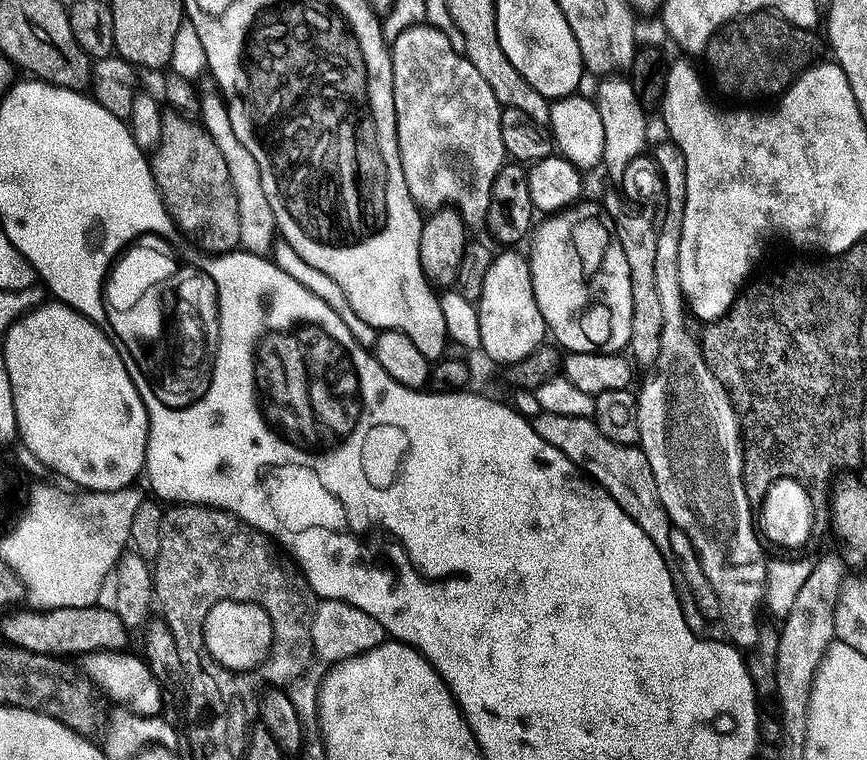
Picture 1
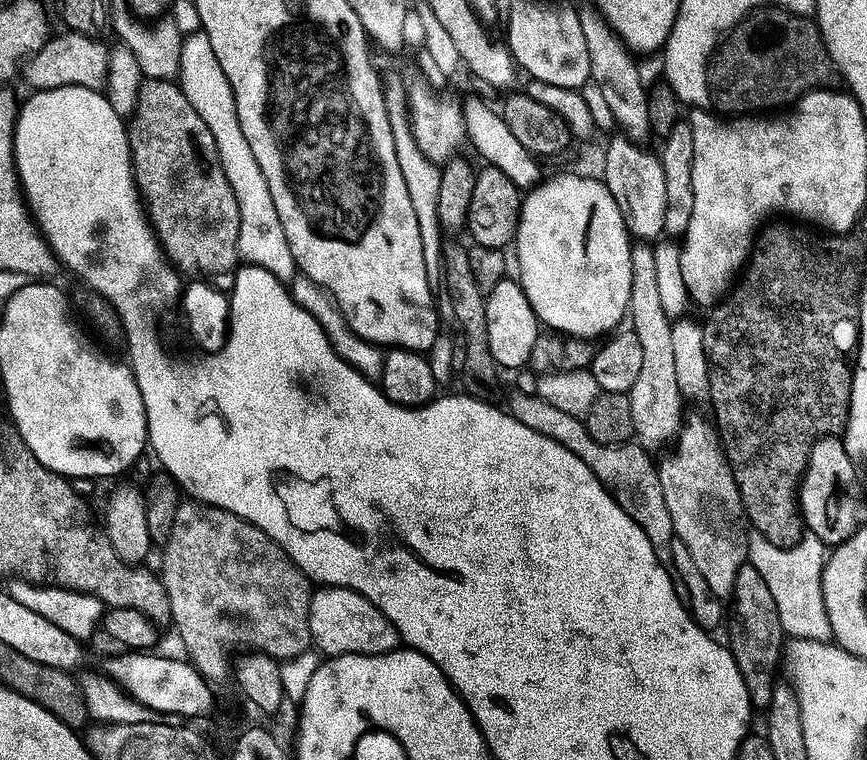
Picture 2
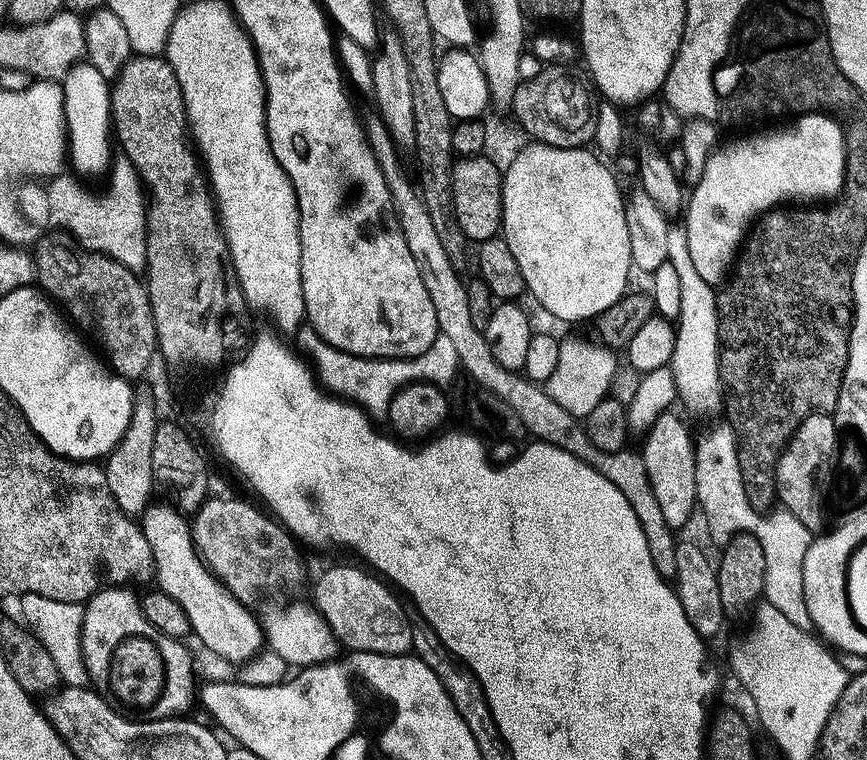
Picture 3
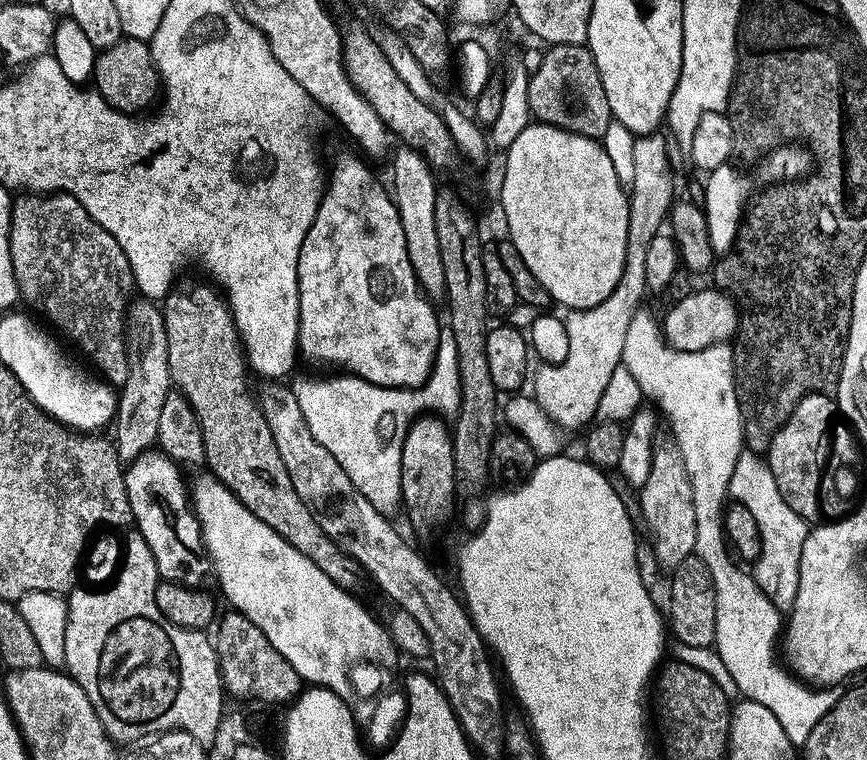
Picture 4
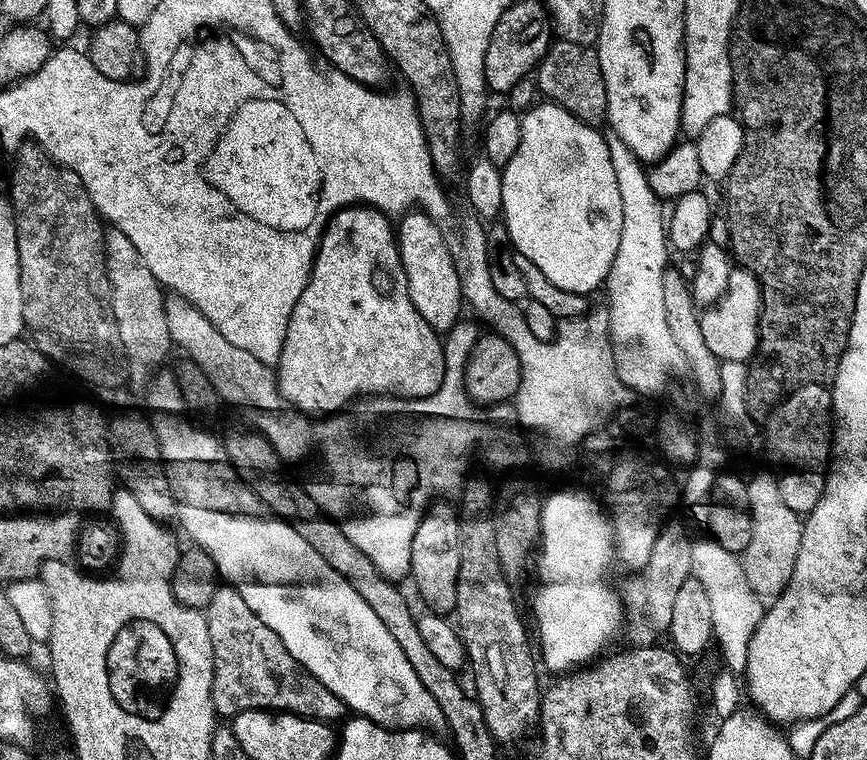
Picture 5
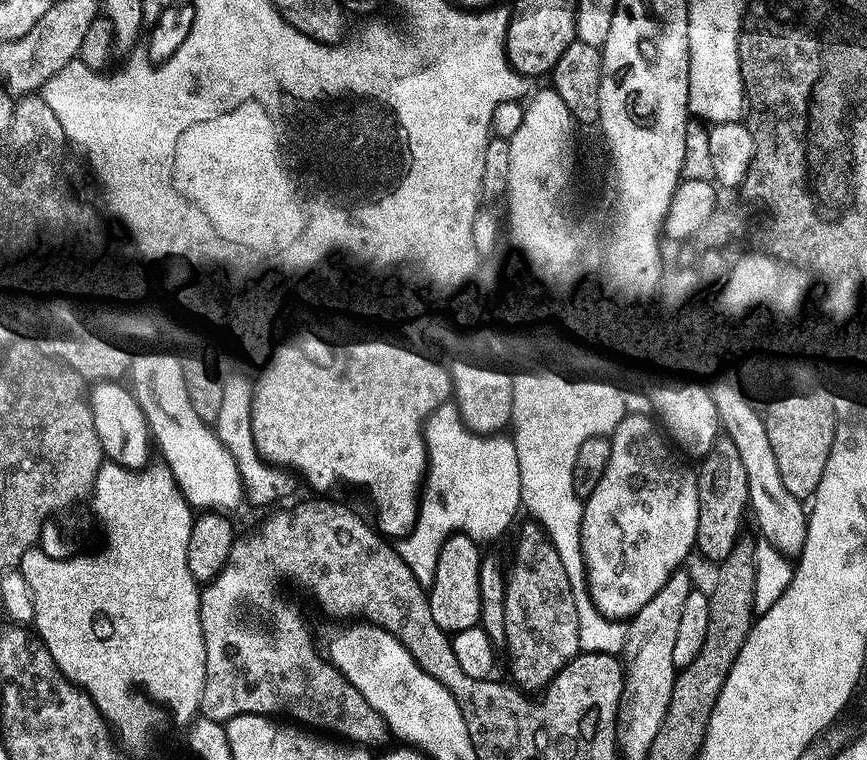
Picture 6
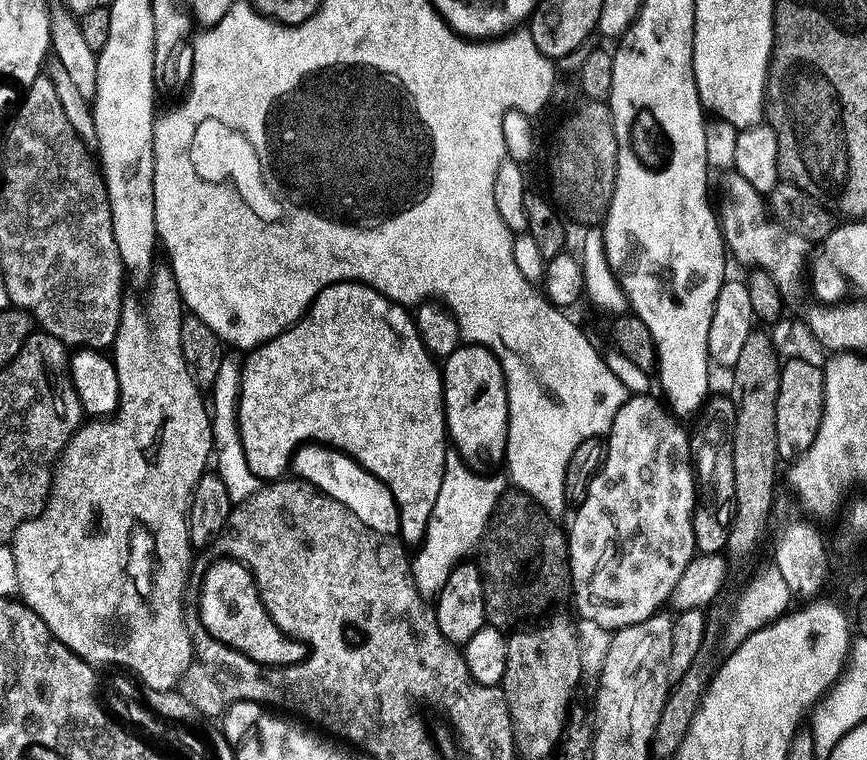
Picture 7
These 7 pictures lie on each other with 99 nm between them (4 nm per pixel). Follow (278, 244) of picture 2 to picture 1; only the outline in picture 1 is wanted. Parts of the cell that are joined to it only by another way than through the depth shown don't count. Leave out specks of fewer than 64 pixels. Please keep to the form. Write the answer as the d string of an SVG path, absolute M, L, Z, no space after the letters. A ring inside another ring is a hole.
M211 90L200 96L202 124L210 130L211 136L216 139L218 150L222 150L222 158L226 158L226 166L230 166L230 178L238 194L238 210L242 218L245 237L242 248L253 256L267 257L273 251L278 236L274 210L270 210L270 201L266 199L266 190L262 190L262 170L258 170L258 162L254 162L250 150L238 142L238 134L234 134L234 126L230 122L228 104L219 91Z

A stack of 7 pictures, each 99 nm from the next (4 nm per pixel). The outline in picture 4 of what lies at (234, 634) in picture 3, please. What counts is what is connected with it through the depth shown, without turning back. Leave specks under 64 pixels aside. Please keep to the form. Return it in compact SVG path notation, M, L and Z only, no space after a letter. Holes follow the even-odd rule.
M151 450L129 465L124 481L135 529L150 546L158 562L161 579L199 589L208 578L211 579L214 569L204 545L200 520L192 507L190 492L181 472L181 467L163 452Z

